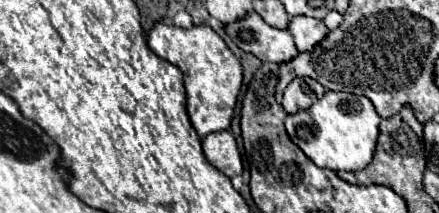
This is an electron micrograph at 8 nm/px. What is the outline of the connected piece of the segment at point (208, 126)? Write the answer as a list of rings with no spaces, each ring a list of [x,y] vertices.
[[[156,23],[148,35],[148,47],[184,73],[184,87],[188,97],[186,109],[196,133],[204,137],[208,133],[228,129],[242,83],[242,65],[228,49],[224,39],[208,25],[182,29],[168,23]]]

